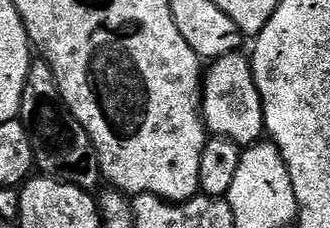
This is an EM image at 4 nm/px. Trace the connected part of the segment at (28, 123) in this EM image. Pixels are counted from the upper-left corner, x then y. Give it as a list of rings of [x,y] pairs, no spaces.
[[[40,56],[34,57],[29,64],[27,84],[23,84],[23,104],[19,121],[31,140],[34,167],[44,177],[70,182],[80,190],[90,192],[96,191],[102,185],[99,156],[95,152],[91,136],[87,136],[83,124],[79,124],[79,120],[75,120],[73,113],[67,108],[51,64]]]

